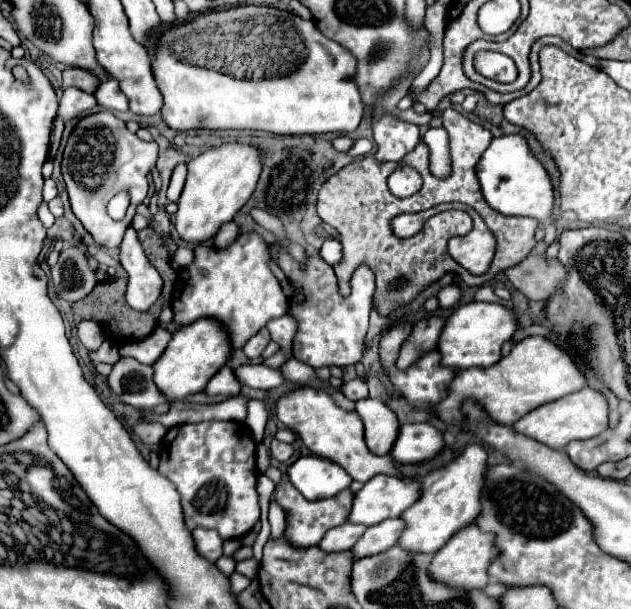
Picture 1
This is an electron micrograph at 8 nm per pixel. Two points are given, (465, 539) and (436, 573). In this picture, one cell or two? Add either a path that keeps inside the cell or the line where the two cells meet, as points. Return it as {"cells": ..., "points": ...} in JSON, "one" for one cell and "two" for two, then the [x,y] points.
{"cells":"one","points":[[446,556],[436,566]]}

